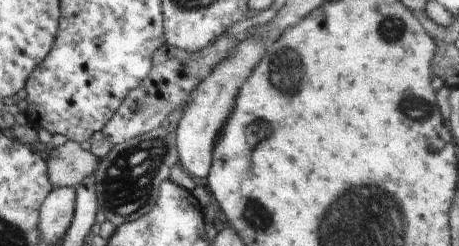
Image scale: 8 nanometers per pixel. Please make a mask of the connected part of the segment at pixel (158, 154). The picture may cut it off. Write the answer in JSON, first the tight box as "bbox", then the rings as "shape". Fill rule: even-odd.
{"bbox":[93,126,179,227],"shape":[[[162,126],[128,141],[114,144],[108,154],[99,160],[99,164],[93,173],[97,205],[104,211],[104,217],[118,227],[123,223],[146,215],[157,202],[160,184],[169,179],[170,168],[179,163],[177,153],[175,134],[168,134]]]}

